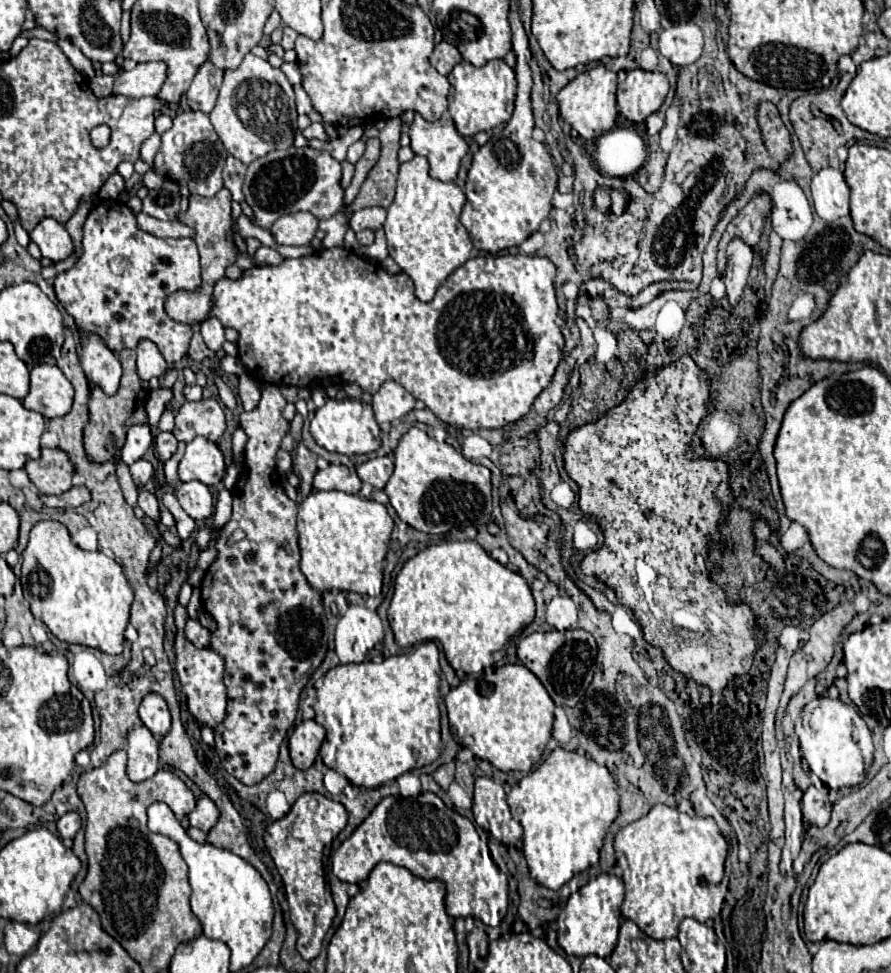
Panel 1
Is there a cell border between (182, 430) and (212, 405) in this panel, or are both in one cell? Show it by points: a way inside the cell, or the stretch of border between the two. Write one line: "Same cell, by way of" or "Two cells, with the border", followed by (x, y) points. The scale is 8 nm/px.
Same cell, by way of (181, 422), (204, 407)

